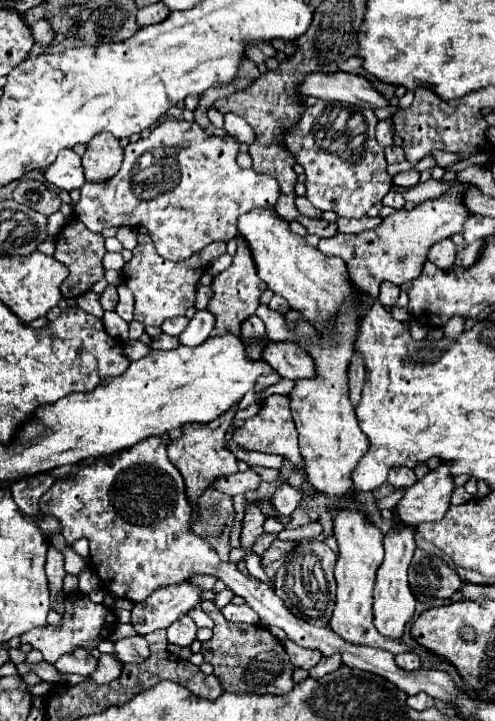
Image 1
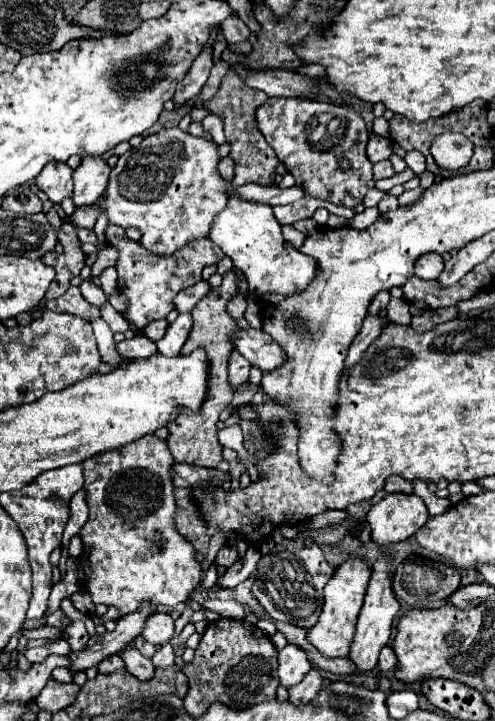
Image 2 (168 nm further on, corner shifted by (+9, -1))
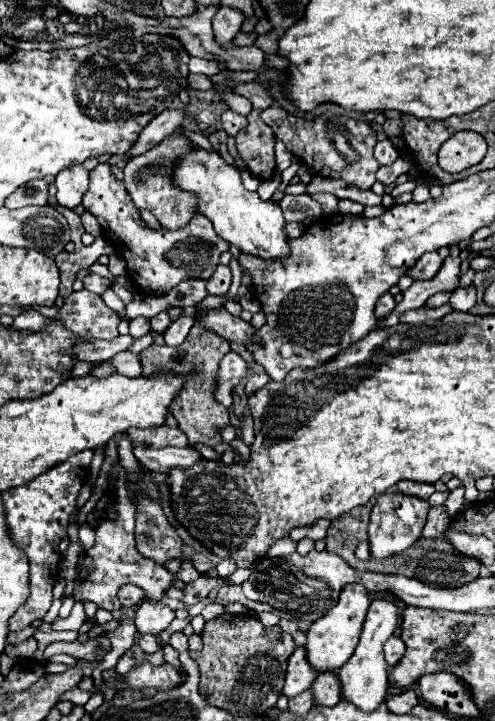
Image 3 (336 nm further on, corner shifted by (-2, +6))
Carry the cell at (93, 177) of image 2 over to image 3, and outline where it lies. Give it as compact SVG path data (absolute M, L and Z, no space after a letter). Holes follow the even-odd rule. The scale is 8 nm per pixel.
M99 163L91 173L91 183L87 193L83 195L83 207L91 211L107 239L111 239L117 253L127 263L127 277L133 283L137 291L143 291L147 295L163 295L177 287L185 279L209 279L217 265L219 255L223 251L229 251L229 243L215 235L215 229L211 227L211 221L203 215L195 215L187 227L179 231L167 231L167 229L149 229L141 217L139 211L133 207L131 197L123 189L123 183L115 179L111 173L109 163Z

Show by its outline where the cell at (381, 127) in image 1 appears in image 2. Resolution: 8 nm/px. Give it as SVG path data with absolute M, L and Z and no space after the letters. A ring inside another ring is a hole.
M376 134L370 136L370 142L368 142L368 160L372 164L380 162L380 160L388 160L392 154L392 142L388 138L380 138Z

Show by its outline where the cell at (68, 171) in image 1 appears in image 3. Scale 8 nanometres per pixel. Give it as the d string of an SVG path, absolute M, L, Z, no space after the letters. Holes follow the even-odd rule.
M83 165L67 167L55 177L57 187L57 201L61 207L73 209L81 205L81 197L89 187L89 173L83 169Z

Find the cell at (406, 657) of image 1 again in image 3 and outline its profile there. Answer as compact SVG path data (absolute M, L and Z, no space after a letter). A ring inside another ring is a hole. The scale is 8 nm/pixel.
M393 635L391 639L387 639L387 643L385 643L383 649L385 649L385 661L387 661L387 665L395 667L399 663L399 659L403 657L403 653L405 653L405 643L401 641L401 637Z

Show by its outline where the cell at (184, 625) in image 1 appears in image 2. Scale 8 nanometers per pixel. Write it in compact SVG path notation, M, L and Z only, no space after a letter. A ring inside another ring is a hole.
M154 612L146 624L144 624L144 630L142 630L142 638L150 644L166 644L172 640L172 634L174 634L174 620L170 618L170 614L164 614L164 612Z

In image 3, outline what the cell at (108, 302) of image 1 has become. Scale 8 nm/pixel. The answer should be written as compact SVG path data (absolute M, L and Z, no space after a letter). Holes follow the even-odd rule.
M89 273L85 279L83 279L83 283L85 283L85 289L87 291L93 291L93 293L105 293L107 289L109 289L109 285L111 285L111 281L109 279L105 279L105 277L101 277L101 275L95 275L95 273Z

